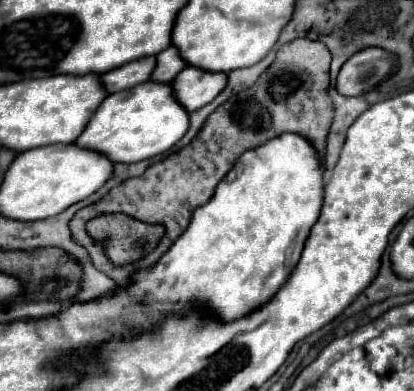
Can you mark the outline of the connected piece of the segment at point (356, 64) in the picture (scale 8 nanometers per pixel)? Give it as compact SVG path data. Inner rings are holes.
M365 48L361 54L349 58L337 76L335 90L343 96L361 96L379 86L389 74L395 72L393 54L377 48Z

